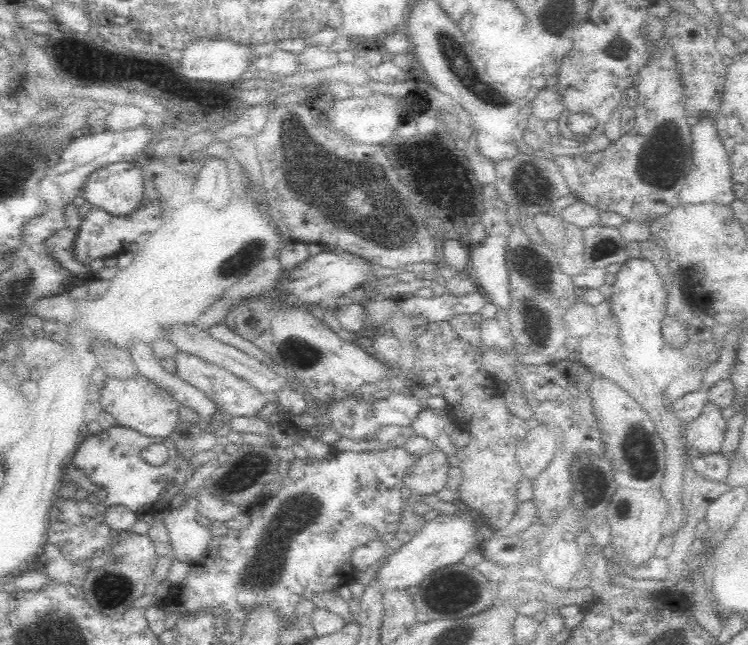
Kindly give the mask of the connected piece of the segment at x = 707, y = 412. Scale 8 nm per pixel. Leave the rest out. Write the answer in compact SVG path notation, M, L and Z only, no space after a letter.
M707 404L697 420L682 426L687 449L698 457L718 455L725 440L726 421L726 414Z

